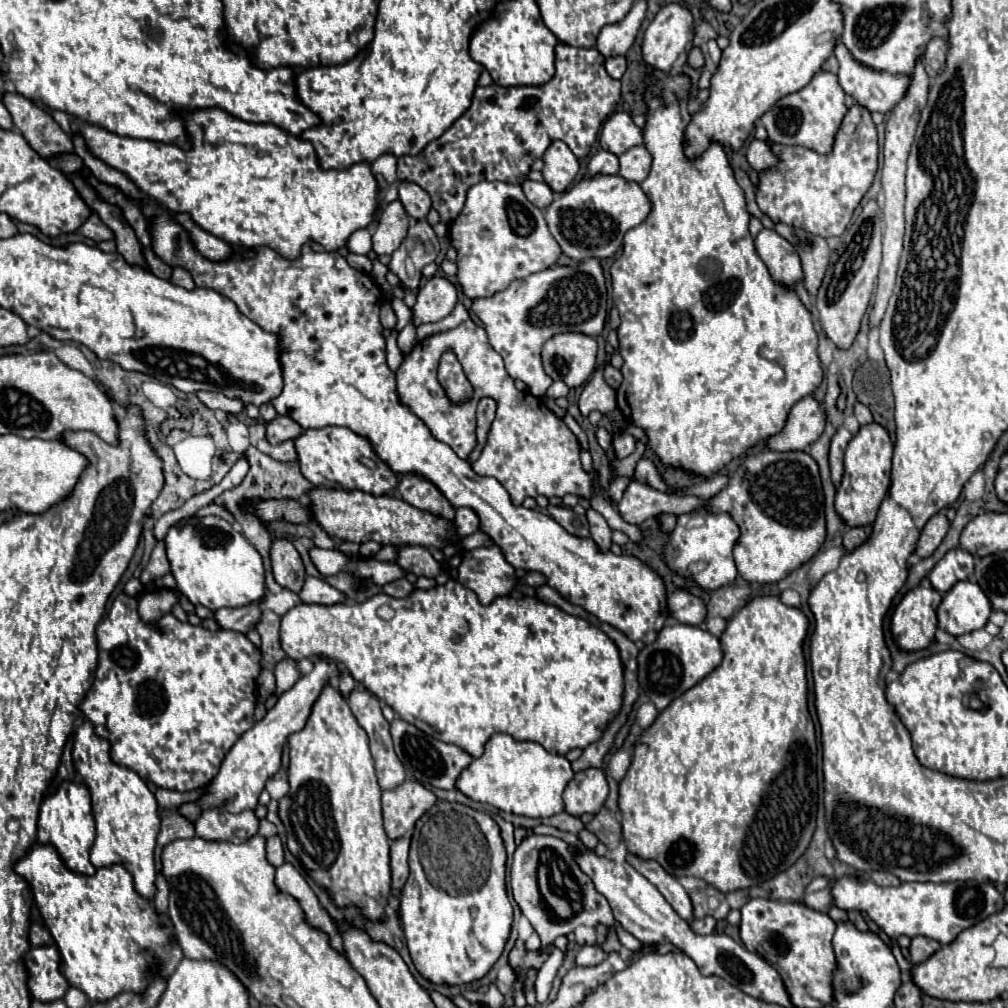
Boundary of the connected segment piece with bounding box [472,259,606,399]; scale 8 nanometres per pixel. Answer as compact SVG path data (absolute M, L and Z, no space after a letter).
M588 259L572 267L554 265L524 279L516 279L506 291L494 297L474 299L472 311L484 323L494 351L504 357L504 365L510 377L524 381L530 393L542 399L542 395L546 395L546 389L552 385L552 379L542 371L542 343L552 335L566 331L578 331L596 337L604 327L606 283L600 261Z

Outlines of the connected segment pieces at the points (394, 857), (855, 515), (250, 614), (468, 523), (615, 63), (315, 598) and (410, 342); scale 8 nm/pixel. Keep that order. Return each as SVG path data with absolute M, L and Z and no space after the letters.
M396 839L390 843L390 867L392 867L392 889L400 891L408 879L408 839Z
M878 423L860 427L856 437L850 441L844 455L844 477L836 493L836 513L850 527L872 525L878 507L890 487L890 465L892 465L892 443L886 429Z
M252 603L246 607L238 607L238 609L216 609L214 619L224 629L246 633L250 625L258 623L260 619L260 603Z
M460 507L460 509L456 509L454 525L456 525L456 529L458 529L458 535L460 535L460 537L466 537L466 535L472 535L474 531L480 529L480 517L476 515L474 509L470 509L470 507Z
M618 55L618 57L610 57L606 59L606 71L610 77L614 79L620 79L626 71L626 57L624 55Z
M316 577L304 579L304 585L302 585L298 597L302 603L318 603L318 605L334 605L344 599L344 595L340 591L330 587L324 579L316 579Z
M410 321L400 333L398 333L398 347L402 351L402 355L406 357L410 353L410 349L414 347L416 343L416 325Z

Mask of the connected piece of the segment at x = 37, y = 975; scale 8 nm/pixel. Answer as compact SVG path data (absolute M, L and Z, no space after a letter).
M54 945L34 947L26 955L26 967L30 971L30 993L38 1001L56 1001L64 999L70 983L60 971L62 957Z

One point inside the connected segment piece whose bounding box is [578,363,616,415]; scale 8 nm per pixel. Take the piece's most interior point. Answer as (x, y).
(597, 395)

